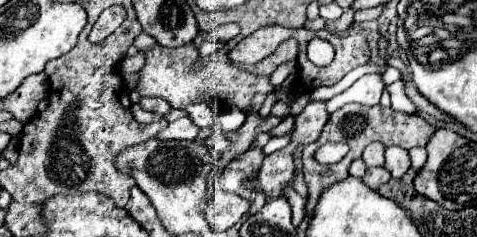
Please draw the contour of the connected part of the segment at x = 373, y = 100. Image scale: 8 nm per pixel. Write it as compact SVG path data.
M367 74L367 76L361 76L349 90L345 90L343 94L327 100L327 112L335 112L339 110L341 106L349 104L349 102L359 102L363 106L377 106L379 104L379 98L383 94L383 80L379 74Z

